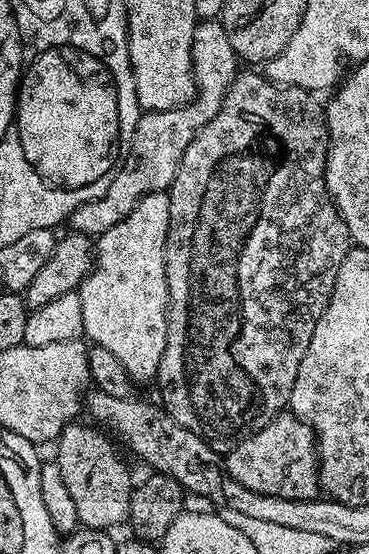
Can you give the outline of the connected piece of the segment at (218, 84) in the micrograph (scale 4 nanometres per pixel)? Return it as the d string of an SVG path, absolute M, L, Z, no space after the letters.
M218 19L199 20L193 30L191 51L191 72L195 75L196 87L194 98L183 108L143 112L140 115L131 149L117 178L113 178L113 186L109 186L101 198L85 202L73 210L69 221L70 231L97 238L124 220L129 210L141 202L141 198L154 192L167 192L181 166L185 150L189 150L189 142L193 142L201 126L205 126L205 122L211 121L217 110L221 110L225 94L240 68L240 58L233 50L233 42L229 42L229 34L222 23Z

